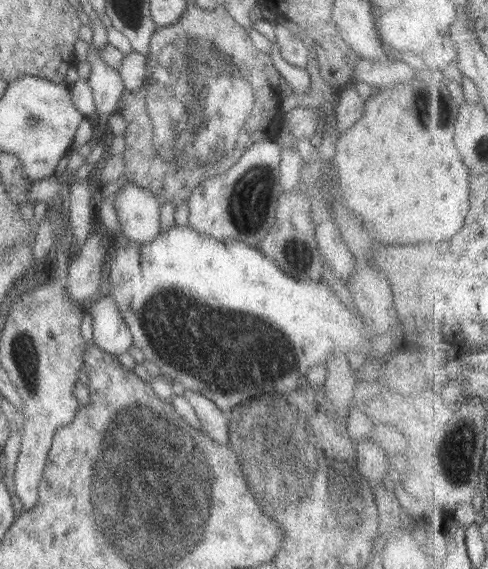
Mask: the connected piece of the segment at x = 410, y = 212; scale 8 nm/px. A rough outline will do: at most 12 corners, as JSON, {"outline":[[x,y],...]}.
{"outline":[[409,85],[372,88],[330,159],[381,243],[449,241],[472,172]]}

